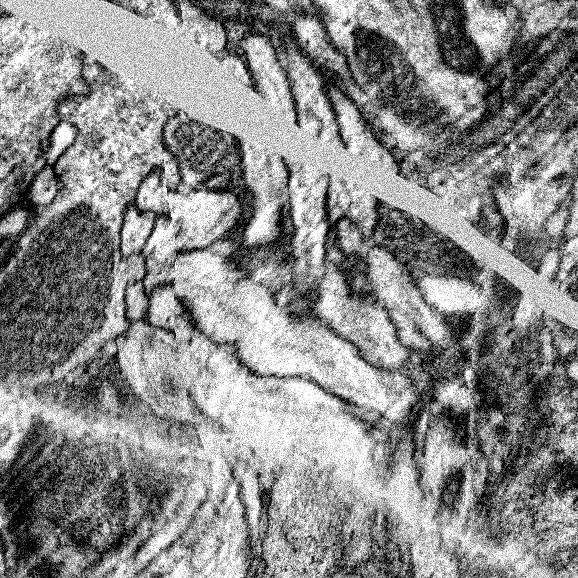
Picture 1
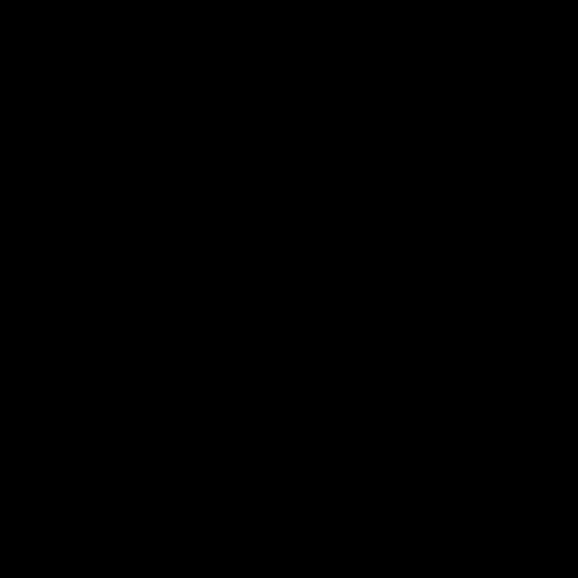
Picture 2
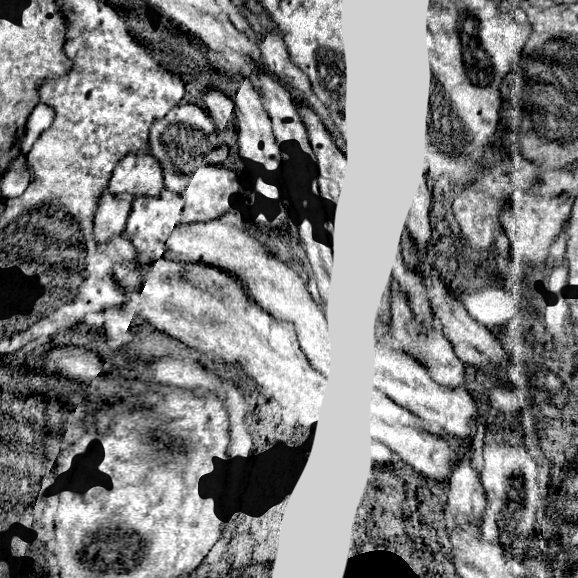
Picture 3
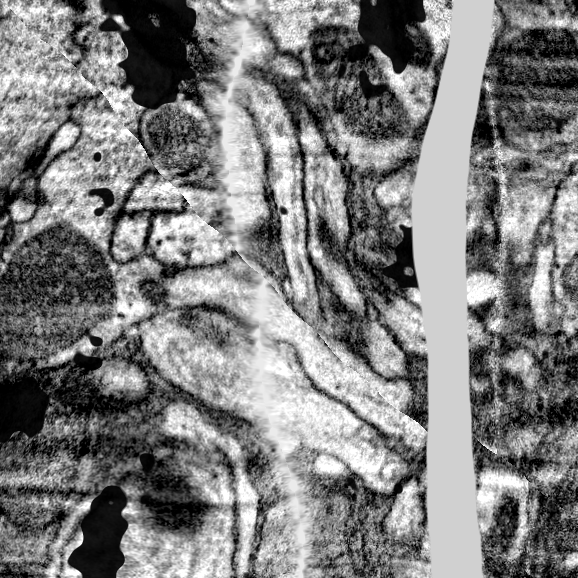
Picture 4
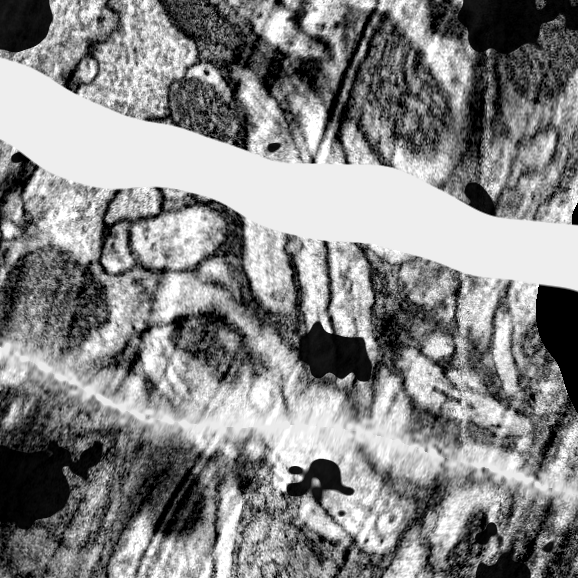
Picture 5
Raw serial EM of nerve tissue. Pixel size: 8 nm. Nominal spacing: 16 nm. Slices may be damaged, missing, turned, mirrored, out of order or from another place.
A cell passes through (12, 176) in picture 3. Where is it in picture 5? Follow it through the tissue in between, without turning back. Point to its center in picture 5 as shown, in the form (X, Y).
(10, 230)

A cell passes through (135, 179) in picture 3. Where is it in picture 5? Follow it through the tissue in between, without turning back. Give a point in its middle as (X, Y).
(137, 197)

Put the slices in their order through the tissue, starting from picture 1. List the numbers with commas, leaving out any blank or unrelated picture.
1, 3, 4, 5

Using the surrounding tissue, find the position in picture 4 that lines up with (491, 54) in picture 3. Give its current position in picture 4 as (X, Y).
(426, 33)

